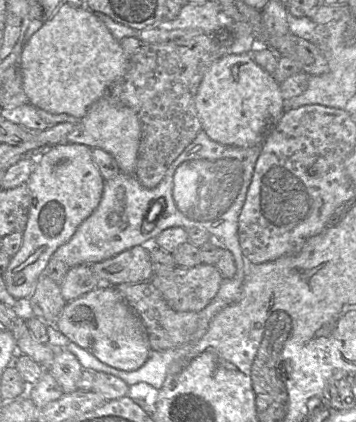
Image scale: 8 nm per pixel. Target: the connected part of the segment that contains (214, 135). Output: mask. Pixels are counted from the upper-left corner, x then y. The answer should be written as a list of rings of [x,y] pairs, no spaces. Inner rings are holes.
[[[252,53],[230,54],[220,57],[205,74],[197,95],[196,109],[202,130],[213,141],[234,147],[263,145],[284,115],[284,98],[280,83],[260,67],[252,58]]]

